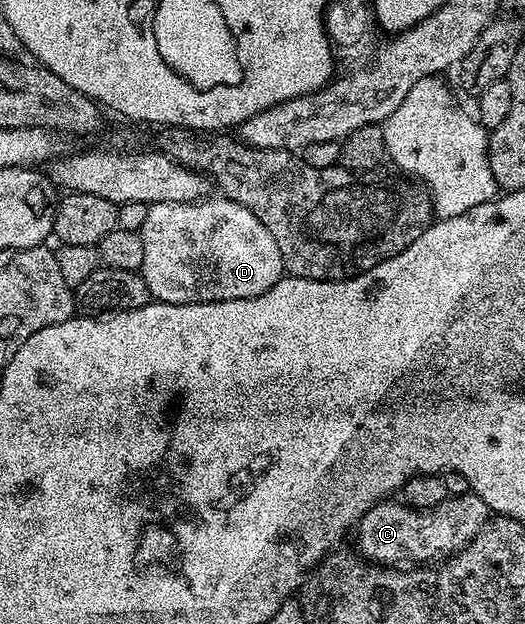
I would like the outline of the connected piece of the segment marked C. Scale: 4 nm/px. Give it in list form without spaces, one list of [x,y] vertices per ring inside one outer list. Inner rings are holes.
[[[454,495],[437,507],[414,509],[404,502],[382,501],[361,518],[355,528],[362,560],[382,567],[429,565],[456,555],[483,529],[491,515],[478,495]]]

